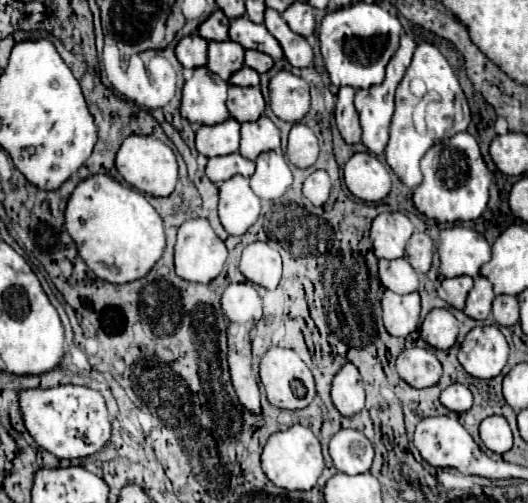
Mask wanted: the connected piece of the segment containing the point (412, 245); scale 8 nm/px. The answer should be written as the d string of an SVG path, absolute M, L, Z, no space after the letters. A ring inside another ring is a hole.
M414 232L406 244L406 254L404 258L412 264L416 272L426 274L432 264L432 254L434 254L434 244L428 234L424 232Z

